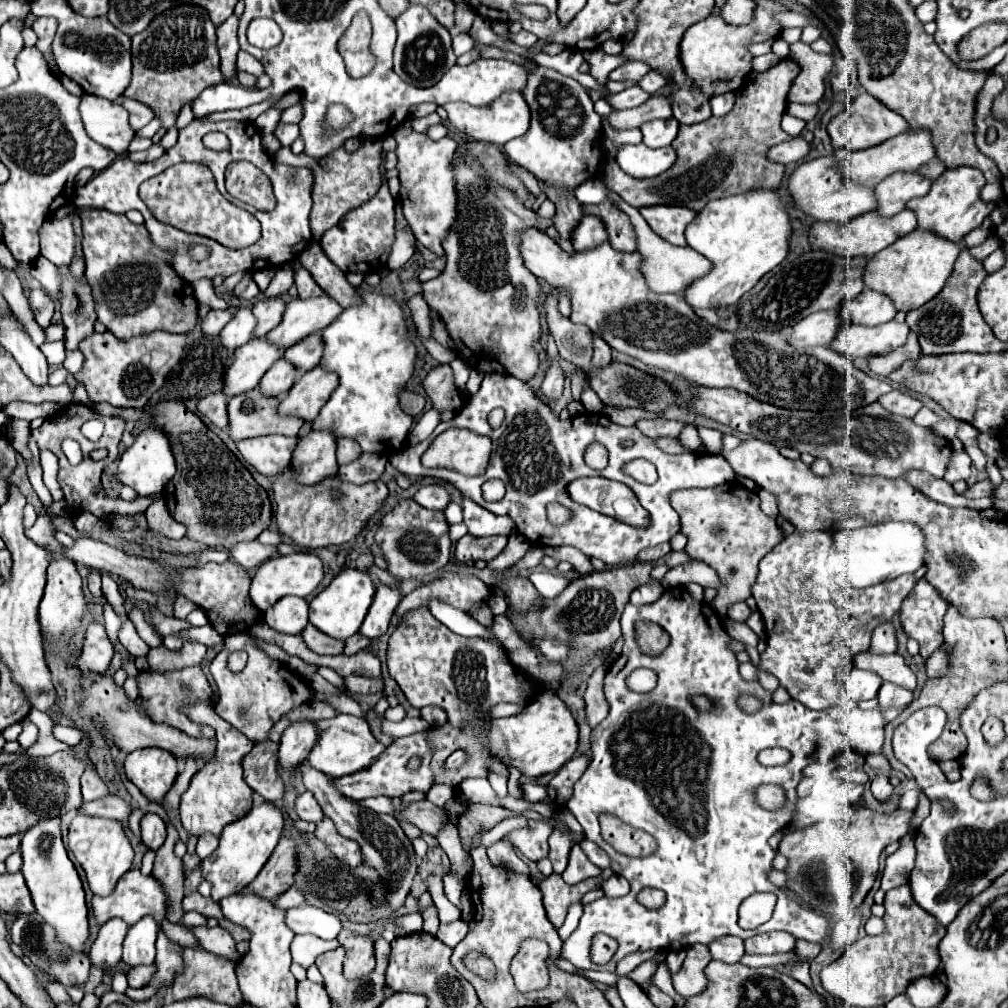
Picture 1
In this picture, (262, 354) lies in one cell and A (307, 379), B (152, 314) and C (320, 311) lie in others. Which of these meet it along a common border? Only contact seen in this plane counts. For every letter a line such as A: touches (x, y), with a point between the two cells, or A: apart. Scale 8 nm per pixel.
A: apart
B: apart
C: touches (273, 343)

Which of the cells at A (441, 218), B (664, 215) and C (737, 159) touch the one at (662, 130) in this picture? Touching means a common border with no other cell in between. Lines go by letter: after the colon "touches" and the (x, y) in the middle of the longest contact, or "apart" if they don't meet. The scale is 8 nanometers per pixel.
A: apart
B: apart
C: touches (677, 134)

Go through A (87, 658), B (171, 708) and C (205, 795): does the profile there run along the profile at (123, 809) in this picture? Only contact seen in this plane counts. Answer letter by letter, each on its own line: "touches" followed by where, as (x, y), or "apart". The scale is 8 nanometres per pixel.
A: apart
B: apart
C: apart

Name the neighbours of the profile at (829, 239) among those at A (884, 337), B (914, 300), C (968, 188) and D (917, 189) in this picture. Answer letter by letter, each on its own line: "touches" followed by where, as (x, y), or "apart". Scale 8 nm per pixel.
A: apart
B: touches (893, 242)
C: touches (915, 215)
D: touches (889, 216)

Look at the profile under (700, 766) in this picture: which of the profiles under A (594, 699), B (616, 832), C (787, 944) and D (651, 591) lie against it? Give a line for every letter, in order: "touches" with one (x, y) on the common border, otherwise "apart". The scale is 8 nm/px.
A: touches (605, 699)
B: touches (631, 826)
C: touches (771, 931)
D: touches (646, 604)

